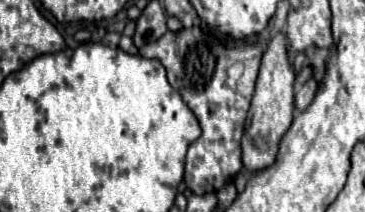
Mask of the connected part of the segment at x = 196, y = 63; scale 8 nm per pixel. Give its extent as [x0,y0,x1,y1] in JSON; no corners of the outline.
[139,25,263,195]

